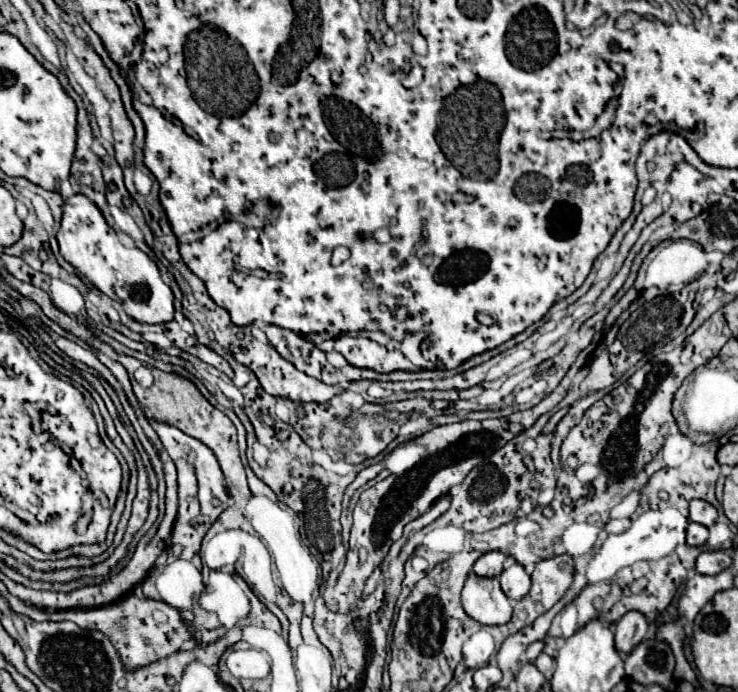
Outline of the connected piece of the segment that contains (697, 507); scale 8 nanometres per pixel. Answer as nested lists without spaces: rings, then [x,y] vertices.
[[[691,500],[689,522],[697,522],[711,528],[715,524],[715,518],[717,518],[717,510],[711,504],[707,504],[705,500]]]

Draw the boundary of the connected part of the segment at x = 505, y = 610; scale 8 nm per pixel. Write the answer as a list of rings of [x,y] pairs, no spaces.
[[[469,574],[461,592],[463,610],[485,626],[499,626],[511,620],[511,600],[503,594],[497,578],[479,578]]]

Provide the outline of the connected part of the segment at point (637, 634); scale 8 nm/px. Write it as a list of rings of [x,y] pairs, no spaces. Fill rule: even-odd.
[[[627,612],[617,624],[615,624],[615,650],[623,656],[639,644],[639,640],[645,638],[649,624],[641,612]]]

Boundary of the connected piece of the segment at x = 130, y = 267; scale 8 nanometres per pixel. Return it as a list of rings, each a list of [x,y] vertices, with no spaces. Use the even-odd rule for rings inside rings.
[[[83,194],[65,200],[63,220],[57,232],[63,258],[83,274],[97,290],[123,304],[127,314],[143,324],[163,324],[173,320],[173,292],[161,280],[157,264],[137,248],[125,248],[115,230],[105,222],[99,208]]]

